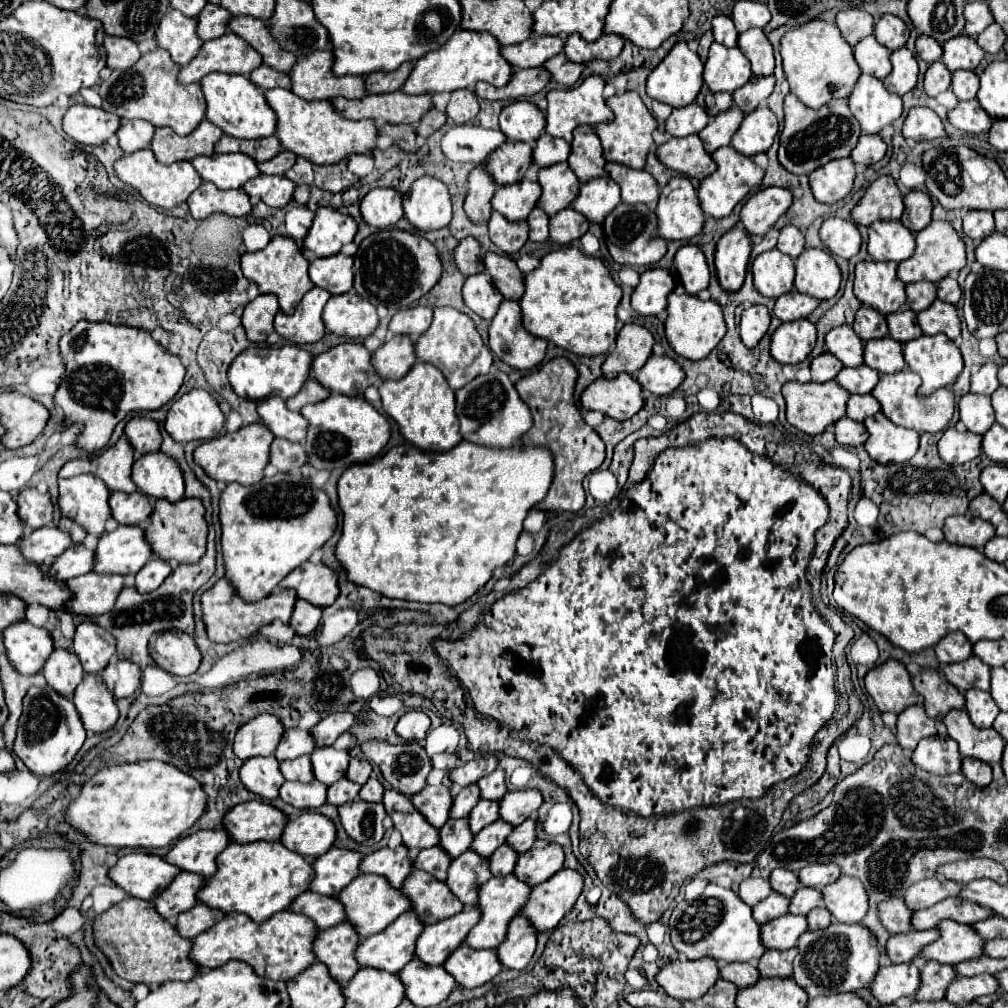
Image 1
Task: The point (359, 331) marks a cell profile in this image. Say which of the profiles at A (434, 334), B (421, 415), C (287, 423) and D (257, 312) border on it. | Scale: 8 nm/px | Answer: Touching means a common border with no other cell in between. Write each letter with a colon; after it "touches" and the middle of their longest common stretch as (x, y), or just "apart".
A: apart
B: apart
C: apart
D: apart

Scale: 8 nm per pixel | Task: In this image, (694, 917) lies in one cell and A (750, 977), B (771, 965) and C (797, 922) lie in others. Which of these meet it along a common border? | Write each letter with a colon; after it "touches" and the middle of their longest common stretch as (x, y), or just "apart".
A: touches (739, 961)
B: touches (761, 956)
C: touches (761, 940)

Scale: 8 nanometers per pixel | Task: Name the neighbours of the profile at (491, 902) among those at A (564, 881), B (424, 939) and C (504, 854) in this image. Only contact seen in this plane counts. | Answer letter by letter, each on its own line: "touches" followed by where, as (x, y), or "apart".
A: touches (525, 902)
B: touches (474, 925)
C: touches (502, 876)

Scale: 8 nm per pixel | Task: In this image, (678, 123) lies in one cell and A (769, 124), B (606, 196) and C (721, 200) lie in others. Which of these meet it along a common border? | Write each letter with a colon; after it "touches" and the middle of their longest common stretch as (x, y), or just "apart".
A: apart
B: apart
C: apart

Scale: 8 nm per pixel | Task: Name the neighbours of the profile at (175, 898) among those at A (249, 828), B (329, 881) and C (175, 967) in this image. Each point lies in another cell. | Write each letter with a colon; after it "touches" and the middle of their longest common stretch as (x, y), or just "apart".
A: apart
B: apart
C: touches (159, 913)

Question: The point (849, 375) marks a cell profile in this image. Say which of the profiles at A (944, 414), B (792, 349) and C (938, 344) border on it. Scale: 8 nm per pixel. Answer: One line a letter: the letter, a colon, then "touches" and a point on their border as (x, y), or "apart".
A: touches (875, 384)
B: apart
C: apart

